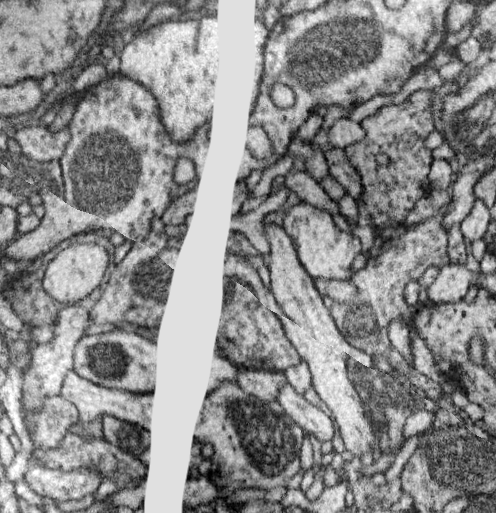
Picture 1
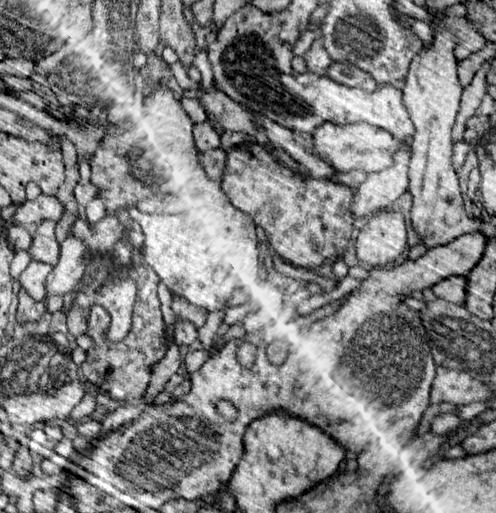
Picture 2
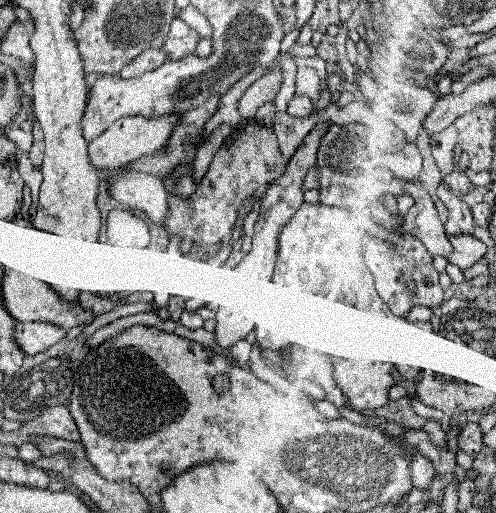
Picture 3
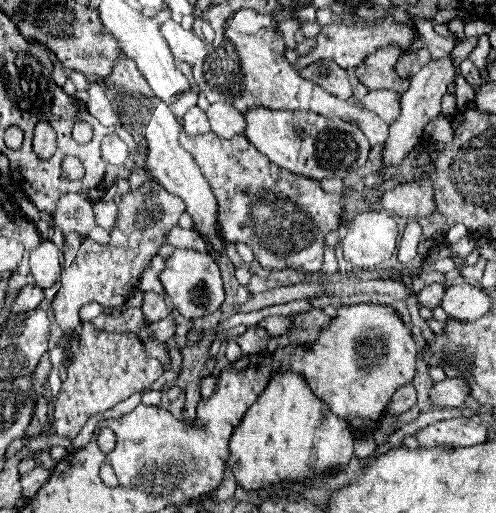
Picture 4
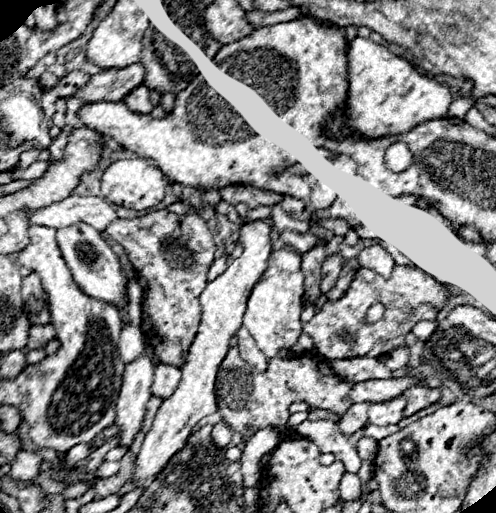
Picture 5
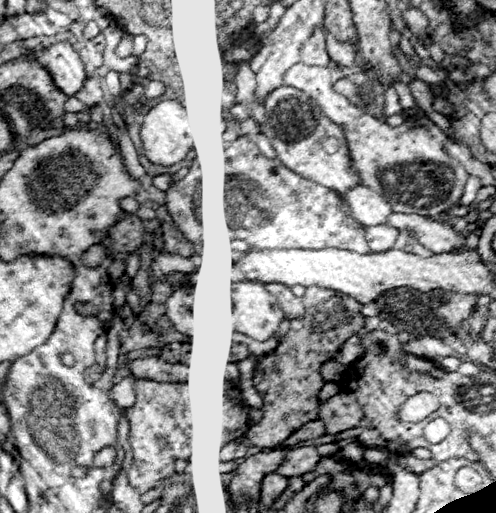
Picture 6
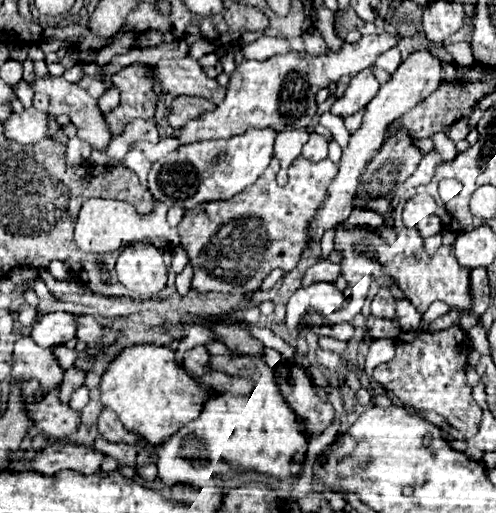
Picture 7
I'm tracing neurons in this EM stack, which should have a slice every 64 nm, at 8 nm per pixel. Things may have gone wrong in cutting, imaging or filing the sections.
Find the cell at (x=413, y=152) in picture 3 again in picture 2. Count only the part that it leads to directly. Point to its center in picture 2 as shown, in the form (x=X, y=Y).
(x=84, y=193)

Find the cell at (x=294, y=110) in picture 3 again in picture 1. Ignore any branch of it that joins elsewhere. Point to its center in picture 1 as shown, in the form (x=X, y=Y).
(x=301, y=378)

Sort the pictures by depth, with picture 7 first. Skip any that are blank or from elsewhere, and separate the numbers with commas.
7, 4, 6, 1, 5, 2, 3

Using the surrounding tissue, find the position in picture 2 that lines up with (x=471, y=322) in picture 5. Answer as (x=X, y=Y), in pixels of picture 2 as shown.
(x=53, y=396)

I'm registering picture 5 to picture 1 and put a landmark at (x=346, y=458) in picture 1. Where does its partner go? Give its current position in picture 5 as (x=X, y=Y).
(x=109, y=483)

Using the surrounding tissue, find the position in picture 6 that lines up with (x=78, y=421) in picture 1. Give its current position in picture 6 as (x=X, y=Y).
(x=326, y=57)

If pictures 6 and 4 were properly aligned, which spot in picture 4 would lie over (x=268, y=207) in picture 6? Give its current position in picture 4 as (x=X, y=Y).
(x=267, y=206)

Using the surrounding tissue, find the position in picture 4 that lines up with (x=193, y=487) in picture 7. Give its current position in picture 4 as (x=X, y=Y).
(x=318, y=456)

